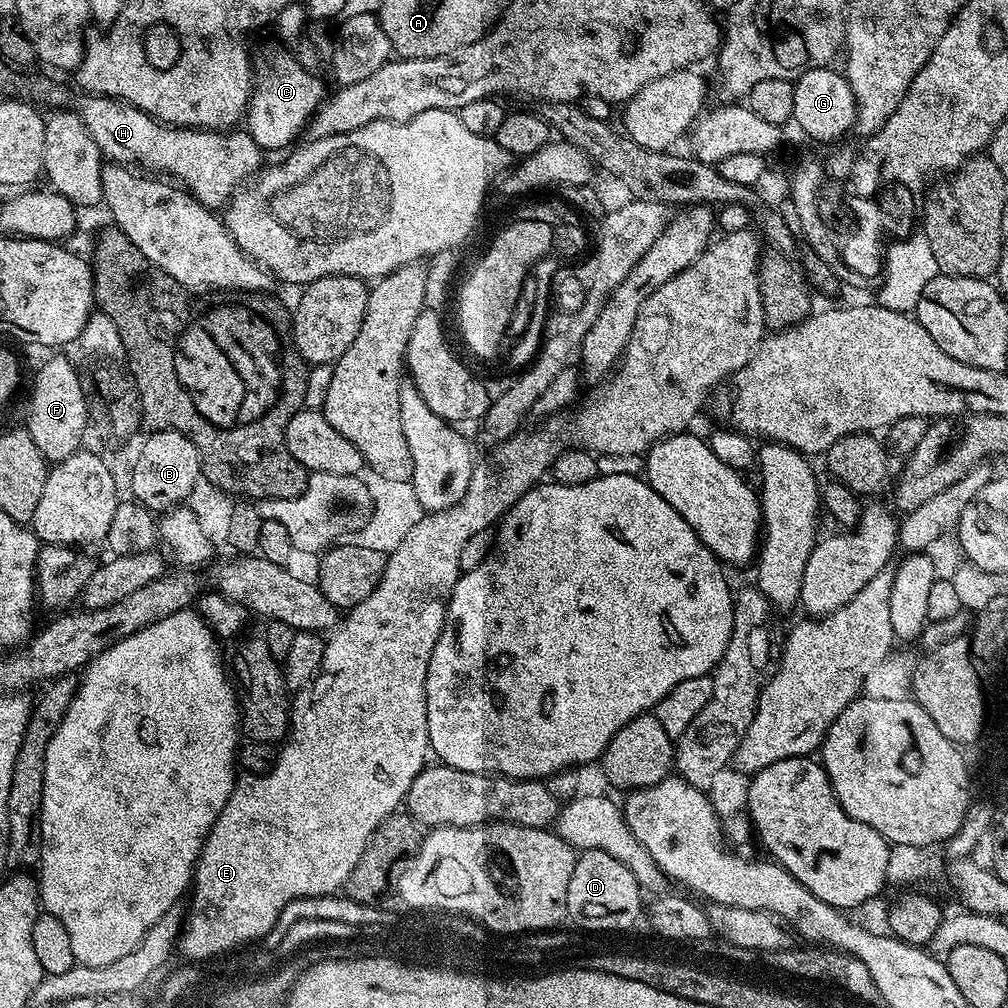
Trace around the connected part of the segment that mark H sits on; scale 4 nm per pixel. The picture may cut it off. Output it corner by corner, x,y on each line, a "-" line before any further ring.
84,94
78,115
90,138
94,138
109,161
125,166
140,163
141,169
177,176
172,178
191,192
199,204
213,210
223,209
241,185
251,181
265,163
265,153
246,130
207,131
197,127
169,126
115,96

